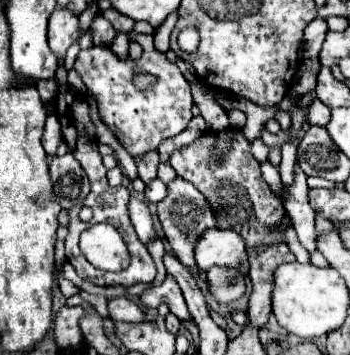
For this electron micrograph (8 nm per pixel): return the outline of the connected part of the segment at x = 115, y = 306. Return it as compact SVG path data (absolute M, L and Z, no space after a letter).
M112 297L108 301L108 311L112 321L126 321L126 323L140 323L144 321L144 311L138 303L128 297Z

